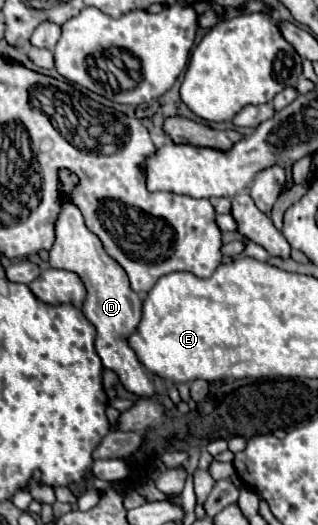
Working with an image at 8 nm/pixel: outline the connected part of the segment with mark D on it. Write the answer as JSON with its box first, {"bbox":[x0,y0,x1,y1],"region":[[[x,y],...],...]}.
{"bbox":[49,201,157,397],"region":[[[65,201],[61,207],[61,217],[57,219],[55,243],[53,249],[49,251],[49,263],[53,269],[71,271],[79,275],[79,279],[83,281],[87,297],[83,301],[81,311],[97,329],[95,349],[103,361],[103,367],[117,373],[125,391],[135,393],[139,397],[155,397],[157,393],[155,383],[149,379],[145,367],[137,359],[137,353],[129,347],[127,341],[141,321],[141,299],[135,291],[131,291],[127,273],[121,269],[121,265],[117,265],[117,261],[113,261],[101,249],[101,241],[97,241],[97,237],[89,233],[89,229],[83,223],[81,211],[73,203]]]}

